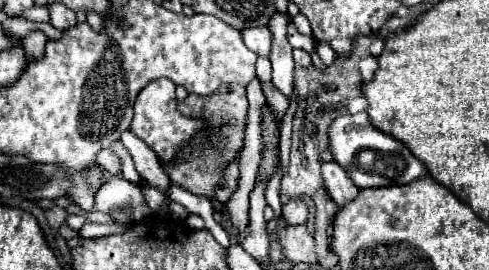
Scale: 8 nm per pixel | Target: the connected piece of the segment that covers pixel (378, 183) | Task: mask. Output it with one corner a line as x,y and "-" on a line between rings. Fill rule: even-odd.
368,113
338,117
330,127
330,153
336,163
344,167
356,187
390,187
408,185
428,175
424,163
412,155
412,151
396,137
380,131
372,125

